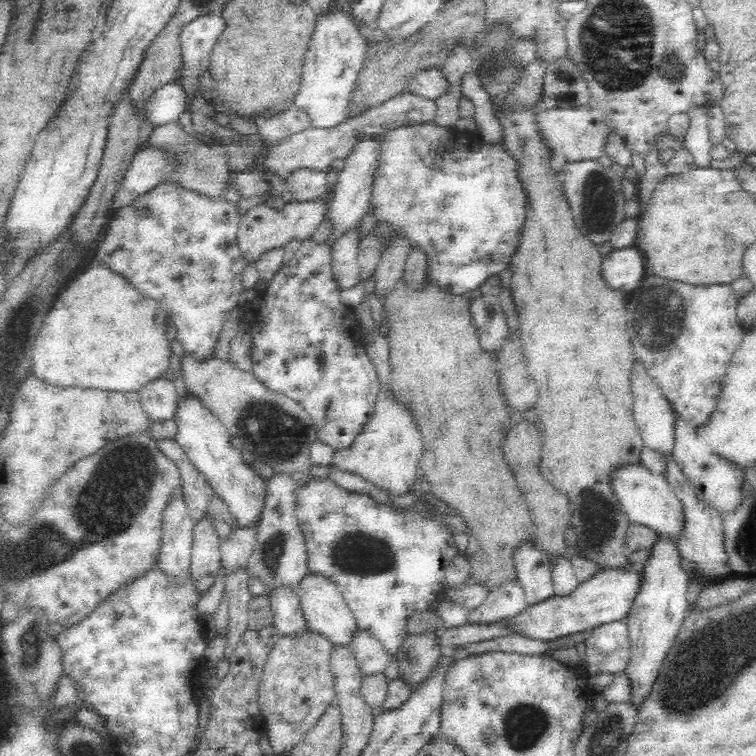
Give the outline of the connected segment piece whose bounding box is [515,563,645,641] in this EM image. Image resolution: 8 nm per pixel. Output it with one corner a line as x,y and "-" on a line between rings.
631,563
616,568
599,568
592,576
576,584
570,594
554,594
552,598
540,604
527,606
515,616
515,624
527,637
548,641
568,634
589,632
598,624
622,620
629,615
636,595
641,591
645,577
644,569
645,565
640,568

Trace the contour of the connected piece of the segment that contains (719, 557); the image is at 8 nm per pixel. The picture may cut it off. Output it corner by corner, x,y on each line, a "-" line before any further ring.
666,459
665,462
667,468
664,477
686,507
687,528
677,542
676,550
680,558
694,562
694,573
691,574
691,578
700,585
700,590
710,585
722,584
734,574
725,547
722,516
717,514
716,510
709,508
702,498
696,496
692,486
684,479
684,475
680,473
673,459

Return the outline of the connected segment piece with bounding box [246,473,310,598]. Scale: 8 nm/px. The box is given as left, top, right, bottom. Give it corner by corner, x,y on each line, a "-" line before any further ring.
277,473
268,480
264,516
257,528
254,550
246,564
251,576
256,576
264,584
263,594
268,598
271,598
273,592
280,587
290,589
297,594
300,582
310,574
306,562
304,537
300,534
293,514
295,510
294,499
292,499
294,484
290,475
285,473

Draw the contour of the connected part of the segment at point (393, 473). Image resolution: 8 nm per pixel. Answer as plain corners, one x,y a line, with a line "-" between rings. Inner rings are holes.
381,390
371,419
363,426
354,442
348,448
335,449
333,467
359,474
364,480
385,490
388,496
399,497
413,492
422,452
424,448
420,442
420,432
414,426
410,413
398,406
393,396

